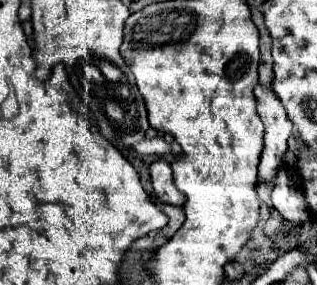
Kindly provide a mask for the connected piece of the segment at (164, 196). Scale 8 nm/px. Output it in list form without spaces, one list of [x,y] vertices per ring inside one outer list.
[[[167,161],[151,163],[151,183],[159,201],[179,207],[185,203],[185,195],[173,183],[173,171]]]

